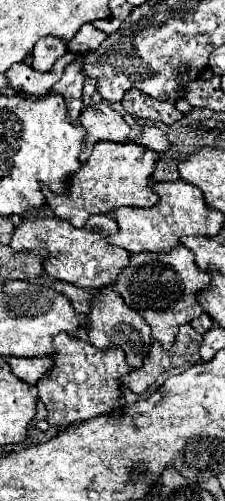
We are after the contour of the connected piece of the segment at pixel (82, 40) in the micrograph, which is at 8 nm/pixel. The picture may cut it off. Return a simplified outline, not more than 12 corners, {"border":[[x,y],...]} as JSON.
{"border":[[94,25],[80,27],[72,51],[98,47],[106,35]]}

